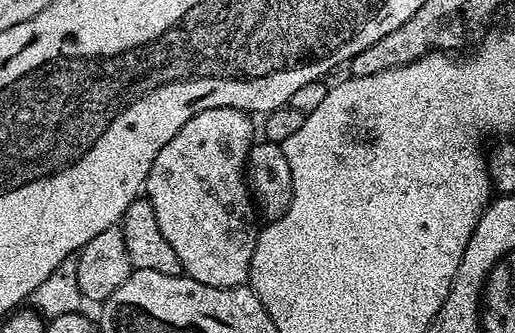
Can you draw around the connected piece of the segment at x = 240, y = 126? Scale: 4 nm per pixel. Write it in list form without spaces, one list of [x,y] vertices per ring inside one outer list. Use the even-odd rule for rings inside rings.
[[[234,107],[203,109],[203,113],[195,113],[195,117],[191,117],[191,121],[187,121],[187,125],[183,125],[183,129],[179,129],[179,133],[175,133],[175,137],[171,137],[171,141],[167,141],[167,145],[163,145],[163,149],[159,149],[159,157],[155,157],[155,165],[151,165],[151,173],[145,182],[144,194],[155,209],[155,221],[159,221],[159,233],[163,233],[163,237],[170,243],[171,249],[175,249],[175,257],[179,257],[182,272],[190,279],[199,281],[203,285],[243,287],[249,282],[249,266],[251,265],[251,257],[255,253],[255,241],[259,230],[258,212],[255,210],[253,197],[245,177],[245,162],[249,156],[249,150],[253,148],[255,142],[253,123],[249,119],[252,118],[246,112]]]

